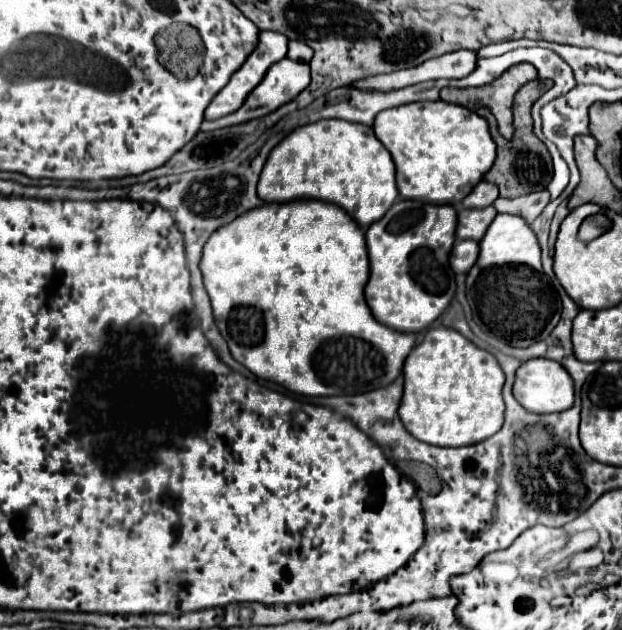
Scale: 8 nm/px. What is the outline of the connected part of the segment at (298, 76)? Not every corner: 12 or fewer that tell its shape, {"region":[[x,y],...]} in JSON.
{"region":[[285,57],[235,113],[201,131],[267,115],[311,83],[309,63]]}

